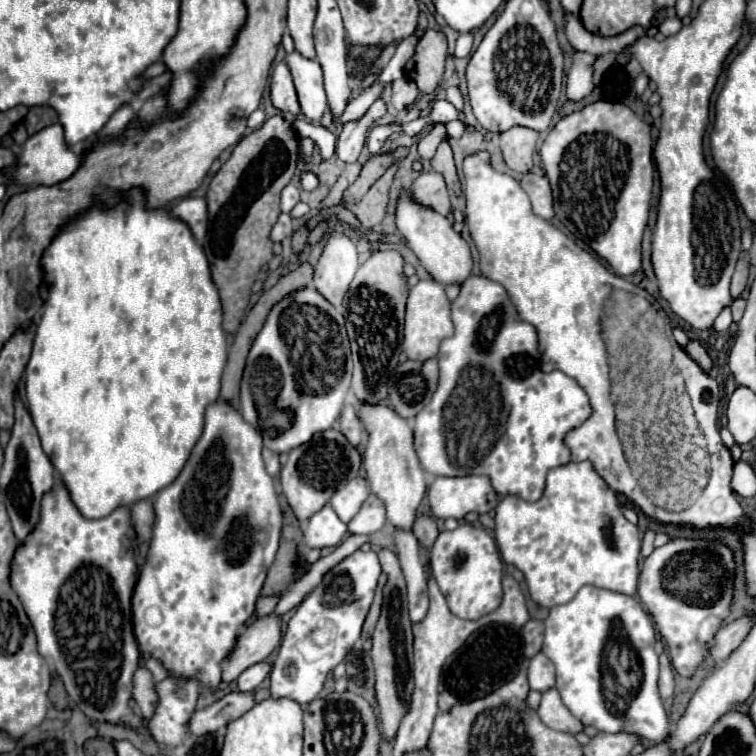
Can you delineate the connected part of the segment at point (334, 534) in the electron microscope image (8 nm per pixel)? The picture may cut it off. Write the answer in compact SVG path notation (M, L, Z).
M330 505L322 507L316 515L310 517L308 527L304 531L304 543L310 549L324 549L324 547L338 547L346 537L348 527L340 521Z

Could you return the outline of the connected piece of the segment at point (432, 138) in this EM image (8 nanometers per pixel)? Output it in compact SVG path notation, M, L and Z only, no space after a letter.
M436 123L434 129L420 139L420 143L418 143L418 153L420 153L420 157L422 157L424 161L430 161L430 159L434 157L434 151L436 151L436 147L438 147L440 141L442 141L442 133L446 133L446 127L444 127L442 123Z

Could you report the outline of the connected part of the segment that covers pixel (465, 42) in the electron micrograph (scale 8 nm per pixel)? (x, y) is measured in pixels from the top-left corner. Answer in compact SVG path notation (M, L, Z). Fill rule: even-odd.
M464 33L464 35L460 35L458 41L456 41L454 57L468 57L468 55L470 55L470 49L472 49L472 35L470 35L470 33Z

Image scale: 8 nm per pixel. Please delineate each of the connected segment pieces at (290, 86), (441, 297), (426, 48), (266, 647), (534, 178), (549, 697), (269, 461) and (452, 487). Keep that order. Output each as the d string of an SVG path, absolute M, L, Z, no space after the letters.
M278 63L272 69L272 81L270 81L270 91L272 91L272 105L280 109L282 113L288 113L296 117L300 113L300 105L296 99L296 89L290 77L290 71L286 63Z
M434 279L418 281L410 289L410 297L408 297L408 305L406 305L406 325L404 325L402 351L412 361L420 361L420 363L428 361L428 359L436 357L442 339L450 337L452 333L454 333L454 325L450 319L450 301L444 293L444 285L440 285Z
M428 29L424 37L418 41L412 59L406 63L406 75L418 85L422 95L430 95L438 87L444 75L446 55L446 35Z
M276 613L266 617L256 617L238 637L238 647L232 657L222 663L222 685L224 689L230 681L234 681L244 669L254 663L266 661L270 653L280 645L282 639L282 619Z
M526 173L520 179L520 187L528 193L528 197L532 201L532 211L538 217L542 217L542 219L552 219L554 217L552 193L550 193L550 185L548 185L546 177L534 175L534 173Z
M548 689L542 693L542 701L538 707L538 717L544 725L548 725L550 729L556 731L564 731L564 733L578 733L582 731L582 723L566 709L566 705L562 703L560 695L556 689Z
M264 449L262 451L262 457L264 457L264 465L266 465L266 471L274 477L274 475L278 475L278 471L280 471L280 461L278 461L278 453L274 453L274 451L270 451L270 449Z
M438 477L428 487L434 519L464 519L466 513L488 513L498 505L488 477Z

